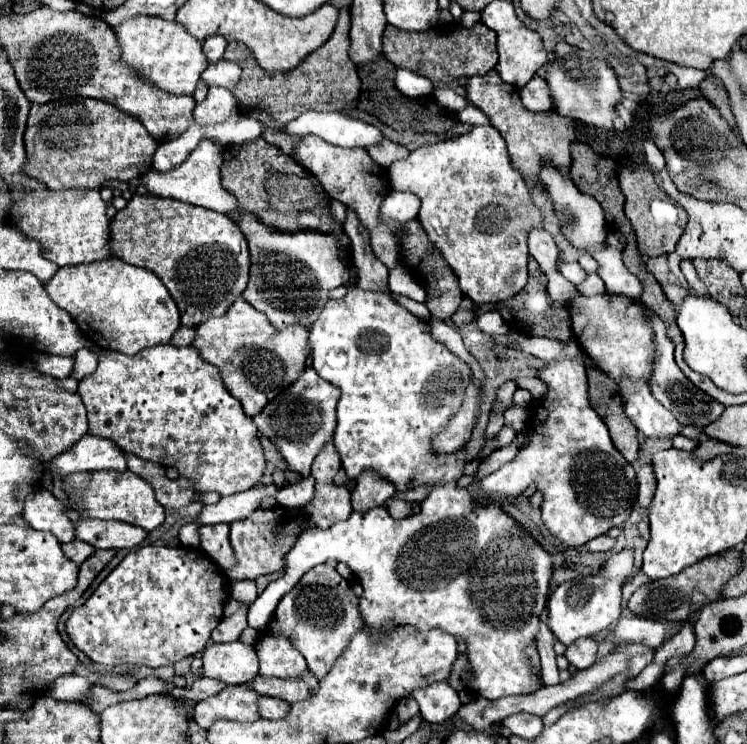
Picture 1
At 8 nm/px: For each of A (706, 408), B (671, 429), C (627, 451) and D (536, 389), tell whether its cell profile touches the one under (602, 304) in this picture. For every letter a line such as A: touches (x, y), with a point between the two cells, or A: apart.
A: touches (653, 342)
B: touches (631, 380)
C: touches (610, 379)
D: apart

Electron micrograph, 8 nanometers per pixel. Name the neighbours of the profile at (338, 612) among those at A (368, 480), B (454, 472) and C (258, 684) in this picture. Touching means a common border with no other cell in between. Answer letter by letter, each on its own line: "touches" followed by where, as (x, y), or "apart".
A: apart
B: touches (294, 585)
C: touches (314, 674)

